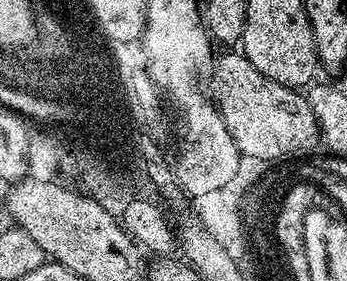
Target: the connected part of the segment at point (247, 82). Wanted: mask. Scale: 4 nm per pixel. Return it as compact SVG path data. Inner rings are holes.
M240 52L225 53L220 57L221 54L211 65L211 97L221 110L223 123L227 123L227 131L231 131L231 139L235 139L235 147L242 158L281 163L285 161L284 157L301 157L319 145L321 131L304 92L267 79L267 75L255 71Z

